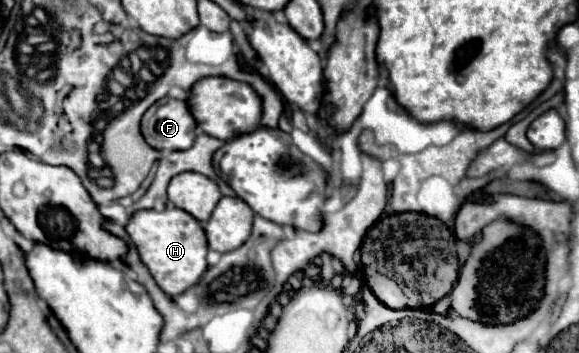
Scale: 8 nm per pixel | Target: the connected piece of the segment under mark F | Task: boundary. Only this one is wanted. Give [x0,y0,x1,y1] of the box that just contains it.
[141,97,195,151]

